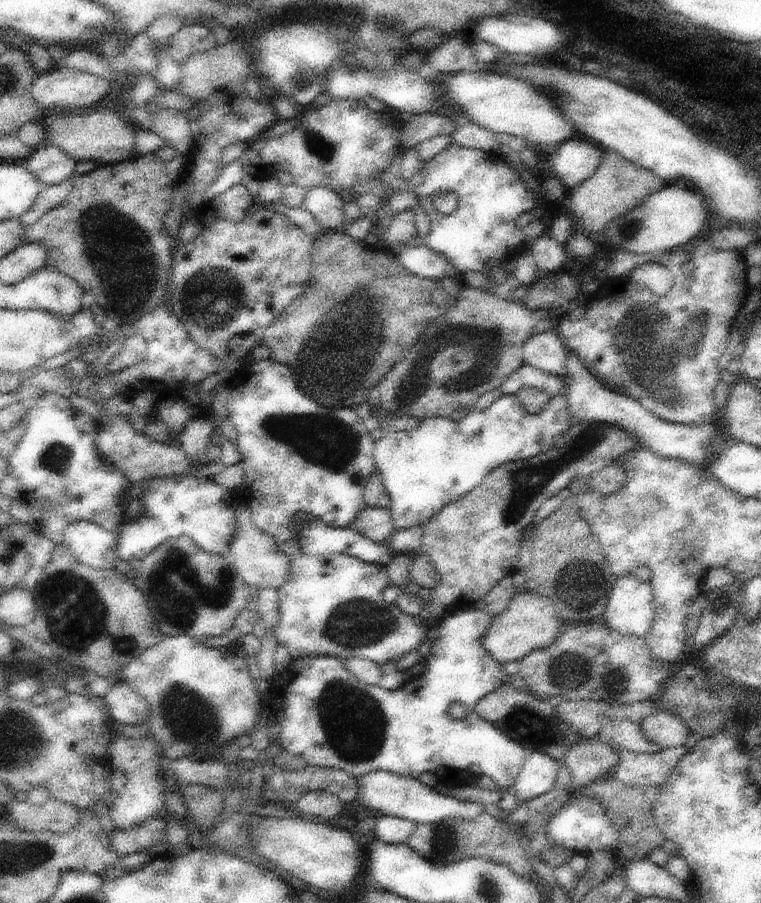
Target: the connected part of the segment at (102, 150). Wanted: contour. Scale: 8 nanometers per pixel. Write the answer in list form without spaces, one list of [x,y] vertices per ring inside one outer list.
[[[92,109],[85,112],[73,111],[72,114],[64,114],[64,116],[48,110],[42,118],[46,124],[47,142],[62,148],[76,162],[94,160],[98,165],[120,164],[123,160],[130,160],[139,155],[135,150],[137,125],[123,116],[118,116],[112,110],[110,112],[96,112]]]

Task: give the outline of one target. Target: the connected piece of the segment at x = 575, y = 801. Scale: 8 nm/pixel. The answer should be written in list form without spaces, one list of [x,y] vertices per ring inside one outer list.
[[[580,794],[572,796],[570,802],[558,810],[556,816],[550,816],[546,822],[546,836],[552,840],[556,846],[570,848],[573,854],[586,854],[593,857],[598,850],[615,850],[620,838],[620,832],[616,830],[616,825],[606,816],[606,808],[601,802]]]

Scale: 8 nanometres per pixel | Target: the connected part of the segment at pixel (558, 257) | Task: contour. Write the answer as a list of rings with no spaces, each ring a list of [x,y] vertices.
[[[544,232],[534,239],[529,249],[536,258],[540,272],[545,275],[562,271],[564,262],[571,257],[570,252],[563,244],[550,238]]]

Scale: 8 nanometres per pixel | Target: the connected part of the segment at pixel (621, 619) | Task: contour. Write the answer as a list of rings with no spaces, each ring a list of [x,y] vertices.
[[[635,574],[616,579],[612,592],[609,593],[608,608],[602,617],[606,626],[620,632],[620,634],[632,634],[646,638],[646,634],[652,630],[656,610],[654,588],[650,582],[638,580]]]

